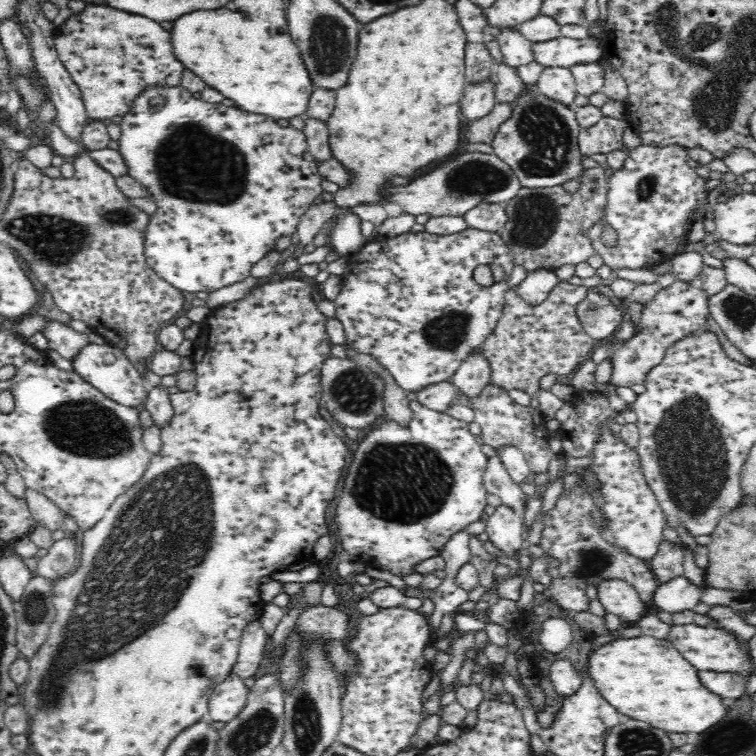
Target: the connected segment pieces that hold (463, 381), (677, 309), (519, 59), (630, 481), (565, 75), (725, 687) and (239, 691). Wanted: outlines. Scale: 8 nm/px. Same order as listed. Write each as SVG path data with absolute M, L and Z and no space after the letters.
M482 346L474 347L449 378L466 395L477 395L491 382L491 368Z
M677 280L670 287L661 289L658 296L644 305L640 323L630 340L624 342L612 357L613 372L609 382L616 387L631 387L644 384L646 373L662 362L666 349L678 339L696 329L706 329L709 308L708 294L696 283Z
M502 29L496 37L502 51L503 64L517 70L518 67L530 64L533 61L530 45L519 31L515 29Z
M605 425L591 454L590 465L598 473L598 480L604 483L601 508L610 519L602 530L602 537L610 543L626 547L632 555L650 561L658 554L664 532L662 528L666 522L664 512L642 473L636 449L628 447L621 437L612 436L611 430Z
M562 66L545 67L534 86L538 93L568 106L572 105L578 88L571 70Z
M699 671L704 686L722 698L738 699L746 692L749 676L740 671Z
M230 673L213 688L208 702L208 717L212 721L227 723L234 720L246 706L249 689L240 676Z

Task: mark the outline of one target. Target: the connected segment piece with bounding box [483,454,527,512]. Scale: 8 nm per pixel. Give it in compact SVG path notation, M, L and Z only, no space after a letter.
M498 454L487 458L483 485L487 494L494 494L501 498L502 505L509 506L516 511L526 511L527 495L522 491L520 485L512 482Z

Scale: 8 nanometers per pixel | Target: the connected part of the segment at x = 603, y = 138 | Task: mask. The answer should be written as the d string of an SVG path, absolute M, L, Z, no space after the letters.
M603 116L592 126L582 129L579 135L579 150L582 157L608 154L612 150L627 151L623 142L626 119Z

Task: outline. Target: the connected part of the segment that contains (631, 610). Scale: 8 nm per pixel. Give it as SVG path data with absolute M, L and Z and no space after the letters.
M606 580L598 586L597 596L606 613L618 617L622 623L636 624L644 617L644 601L638 591L622 580Z

